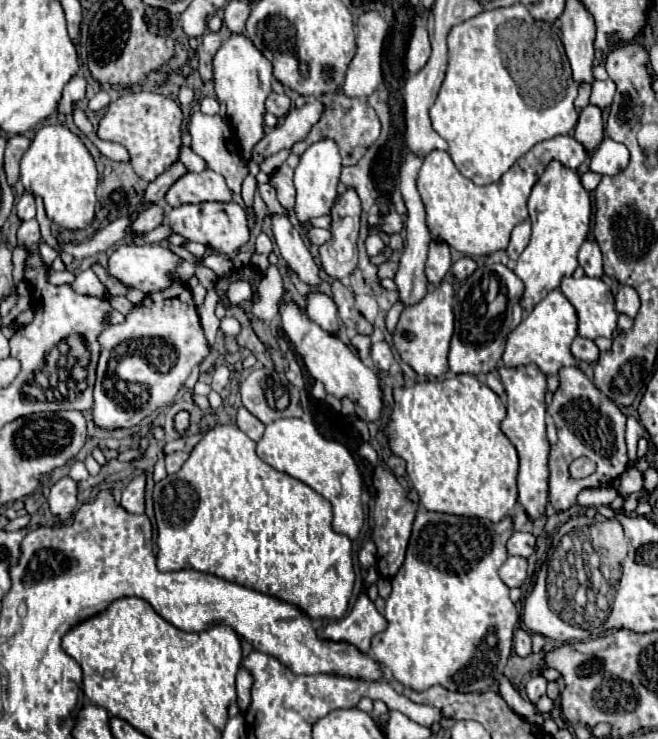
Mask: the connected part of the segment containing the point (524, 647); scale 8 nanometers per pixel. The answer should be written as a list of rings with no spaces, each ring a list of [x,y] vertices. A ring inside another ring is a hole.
[[[517,629],[515,631],[515,645],[513,645],[513,649],[515,649],[515,653],[519,657],[527,657],[531,653],[531,635],[527,631],[523,631],[523,629]]]

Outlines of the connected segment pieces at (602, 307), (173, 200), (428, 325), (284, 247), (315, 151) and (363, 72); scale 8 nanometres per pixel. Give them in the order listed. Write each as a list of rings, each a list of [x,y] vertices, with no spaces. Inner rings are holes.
[[[563,277],[561,293],[571,301],[579,317],[579,335],[587,339],[611,339],[617,329],[615,297],[611,287],[597,277]]]
[[[203,169],[201,173],[185,173],[179,181],[175,181],[175,185],[167,191],[165,201],[171,207],[201,201],[231,201],[231,191],[219,173]]]
[[[443,281],[435,289],[431,289],[417,305],[407,307],[399,317],[399,323],[393,335],[393,345],[399,357],[405,363],[409,363],[419,375],[443,377],[449,371],[447,351],[449,351],[451,333],[453,333],[453,295],[455,293],[451,283]]]
[[[271,215],[271,227],[273,237],[277,241],[277,247],[281,251],[281,257],[289,265],[289,269],[311,289],[317,289],[321,285],[319,267],[315,265],[309,249],[305,247],[301,233],[291,225],[291,221],[283,215]]]
[[[321,139],[307,147],[307,151],[301,155],[301,161],[295,169],[295,189],[297,189],[297,203],[295,203],[295,215],[297,219],[307,225],[311,217],[327,215],[333,199],[337,197],[339,187],[339,175],[341,175],[341,151],[333,139]]]
[[[377,11],[357,19],[357,53],[349,63],[343,91],[347,97],[367,97],[381,83],[381,49],[389,23]]]

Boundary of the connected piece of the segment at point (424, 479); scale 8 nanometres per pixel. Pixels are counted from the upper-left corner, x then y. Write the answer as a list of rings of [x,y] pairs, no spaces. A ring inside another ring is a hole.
[[[457,375],[441,381],[415,383],[393,391],[395,405],[385,425],[389,447],[407,463],[407,479],[419,495],[419,503],[427,511],[479,517],[501,521],[517,505],[517,451],[503,435],[501,421],[507,415],[505,403],[487,385],[479,383],[473,375]]]

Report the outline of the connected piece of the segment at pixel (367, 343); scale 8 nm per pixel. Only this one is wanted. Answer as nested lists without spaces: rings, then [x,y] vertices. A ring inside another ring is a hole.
[[[353,335],[351,337],[351,345],[357,349],[357,353],[361,355],[361,359],[363,361],[367,361],[369,359],[369,349],[371,349],[371,339],[367,337],[367,335]]]

